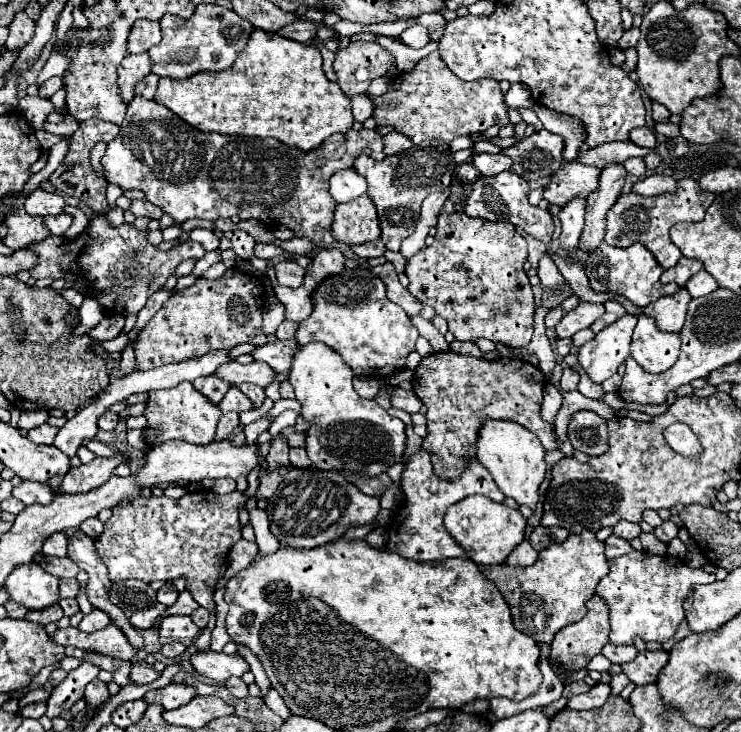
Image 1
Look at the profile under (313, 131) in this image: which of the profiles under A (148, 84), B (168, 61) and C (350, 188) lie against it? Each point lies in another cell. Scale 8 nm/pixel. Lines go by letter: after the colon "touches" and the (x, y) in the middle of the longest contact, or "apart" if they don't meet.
A: touches (156, 88)
B: touches (209, 69)
C: apart

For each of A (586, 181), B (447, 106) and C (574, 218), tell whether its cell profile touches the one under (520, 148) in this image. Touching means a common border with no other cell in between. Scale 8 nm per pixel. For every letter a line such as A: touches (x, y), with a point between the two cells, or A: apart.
A: touches (558, 168)
B: apart
C: apart

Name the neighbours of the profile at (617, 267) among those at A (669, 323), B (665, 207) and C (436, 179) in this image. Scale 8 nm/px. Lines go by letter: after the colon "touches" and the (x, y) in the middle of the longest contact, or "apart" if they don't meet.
A: touches (661, 297)
B: touches (642, 245)
C: apart

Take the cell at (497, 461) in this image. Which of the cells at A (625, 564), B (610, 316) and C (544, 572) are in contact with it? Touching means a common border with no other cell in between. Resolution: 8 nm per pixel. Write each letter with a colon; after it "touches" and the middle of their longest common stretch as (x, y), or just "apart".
A: apart
B: apart
C: apart

